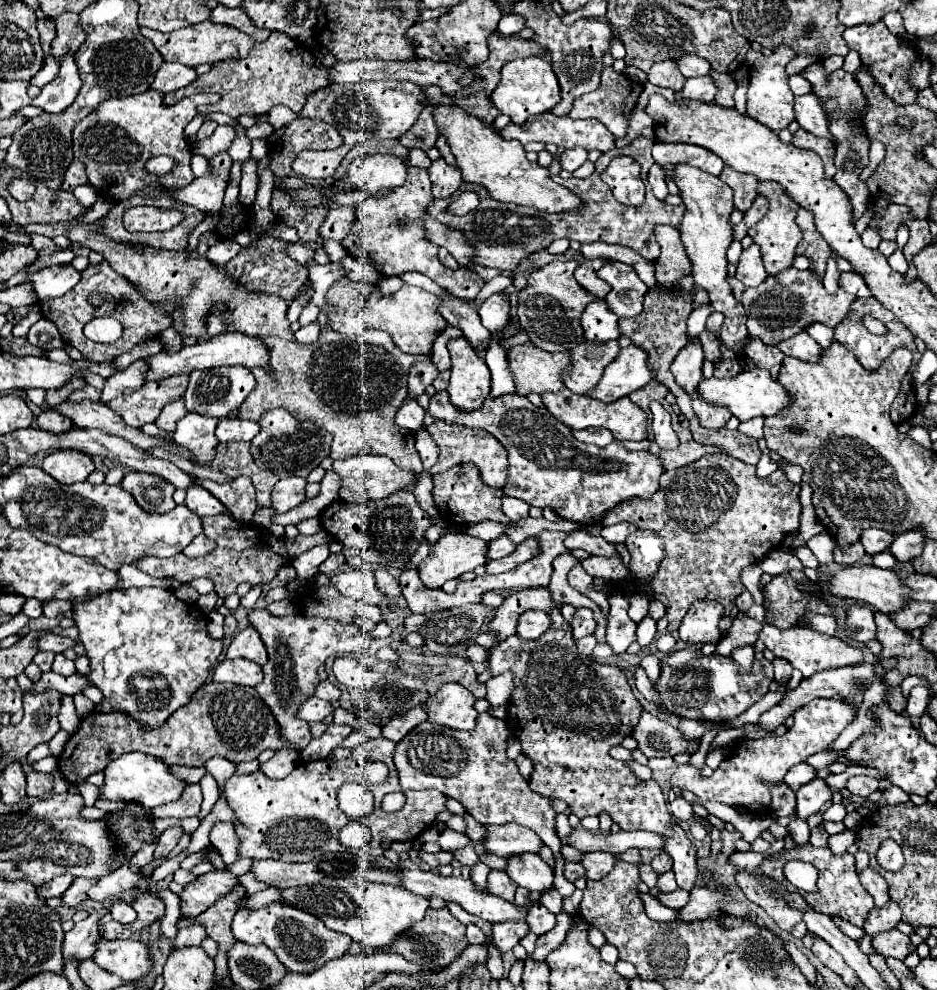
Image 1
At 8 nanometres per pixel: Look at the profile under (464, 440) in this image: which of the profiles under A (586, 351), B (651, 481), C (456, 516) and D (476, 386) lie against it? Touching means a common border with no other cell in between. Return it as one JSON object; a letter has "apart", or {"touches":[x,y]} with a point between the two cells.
{"A":"apart","B":{"touches":[491,436]},"C":{"touches":[478,473]},"D":"apart"}

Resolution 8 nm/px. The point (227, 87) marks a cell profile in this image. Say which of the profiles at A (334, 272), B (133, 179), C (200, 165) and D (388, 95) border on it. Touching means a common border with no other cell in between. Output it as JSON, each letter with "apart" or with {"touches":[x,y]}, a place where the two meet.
{"A":"apart","B":{"touches":[191,95]},"C":"apart","D":{"touches":[304,104]}}

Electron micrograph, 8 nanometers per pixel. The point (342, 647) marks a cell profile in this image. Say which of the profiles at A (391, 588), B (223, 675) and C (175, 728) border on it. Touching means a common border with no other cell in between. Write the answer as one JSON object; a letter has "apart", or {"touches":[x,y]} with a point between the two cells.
{"A":"apart","B":{"touches":[262,676]},"C":{"touches":[276,720]}}

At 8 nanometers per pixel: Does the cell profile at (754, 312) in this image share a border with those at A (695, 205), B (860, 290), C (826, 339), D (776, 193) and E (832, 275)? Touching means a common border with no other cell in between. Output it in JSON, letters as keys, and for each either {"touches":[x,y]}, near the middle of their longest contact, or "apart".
{"A":{"touches":[736,298]},"B":{"touches":[848,293]},"C":{"touches":[820,323]},"D":{"touches":[780,272]},"E":{"touches":[826,290]}}

